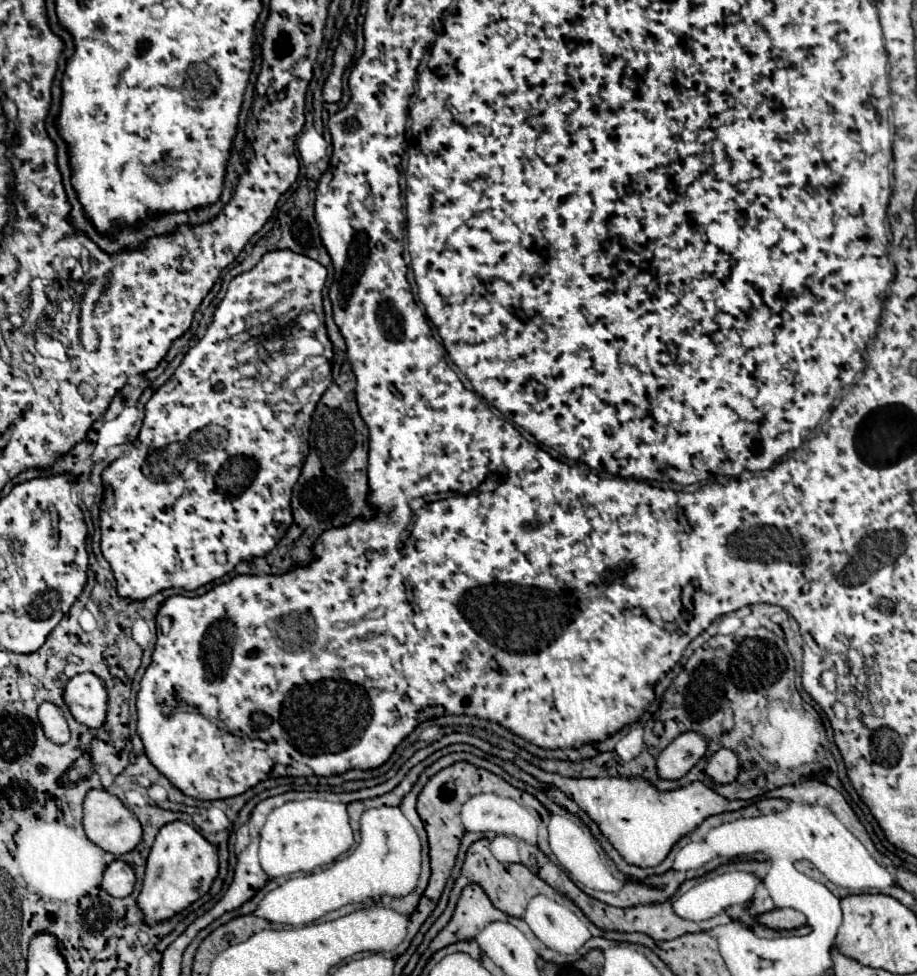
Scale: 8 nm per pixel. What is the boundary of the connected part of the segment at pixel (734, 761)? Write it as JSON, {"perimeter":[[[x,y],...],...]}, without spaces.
{"perimeter":[[[721,748],[717,750],[709,760],[705,772],[719,784],[729,784],[737,778],[739,774],[739,758],[733,750]]]}

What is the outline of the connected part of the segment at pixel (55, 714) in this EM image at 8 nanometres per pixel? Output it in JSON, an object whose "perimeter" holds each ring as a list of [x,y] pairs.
{"perimeter":[[[43,702],[39,706],[39,720],[43,724],[45,736],[55,744],[69,742],[69,726],[63,712],[53,702]]]}

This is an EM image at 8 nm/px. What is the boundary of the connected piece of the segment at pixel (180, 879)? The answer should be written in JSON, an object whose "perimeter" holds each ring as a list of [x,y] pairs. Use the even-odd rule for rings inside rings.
{"perimeter":[[[181,820],[163,826],[149,850],[143,888],[137,898],[137,904],[145,914],[145,922],[155,924],[167,920],[189,904],[193,904],[203,894],[207,894],[211,882],[217,876],[217,866],[219,858],[215,846],[205,840],[195,826]]]}

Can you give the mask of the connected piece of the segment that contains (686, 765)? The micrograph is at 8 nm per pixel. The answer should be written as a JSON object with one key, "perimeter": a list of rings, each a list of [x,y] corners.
{"perimeter":[[[685,732],[677,736],[657,758],[661,778],[683,778],[707,752],[707,740],[699,732]]]}

